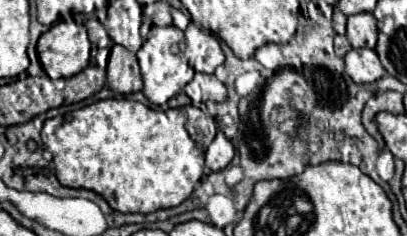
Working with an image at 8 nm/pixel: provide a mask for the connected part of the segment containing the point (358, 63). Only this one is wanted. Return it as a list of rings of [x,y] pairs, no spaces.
[[[369,48],[351,50],[345,56],[345,72],[353,78],[353,82],[375,82],[385,76],[385,68],[381,66],[375,50]]]

